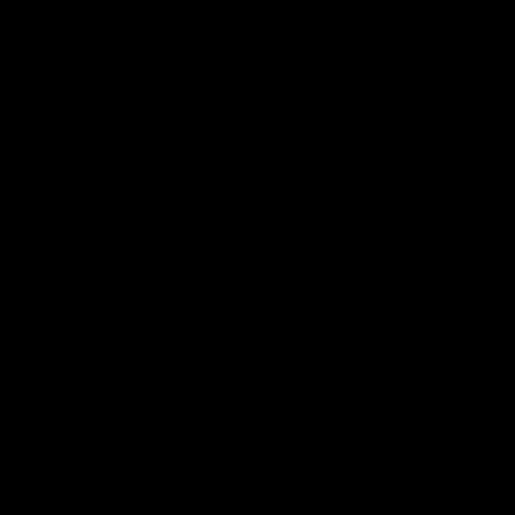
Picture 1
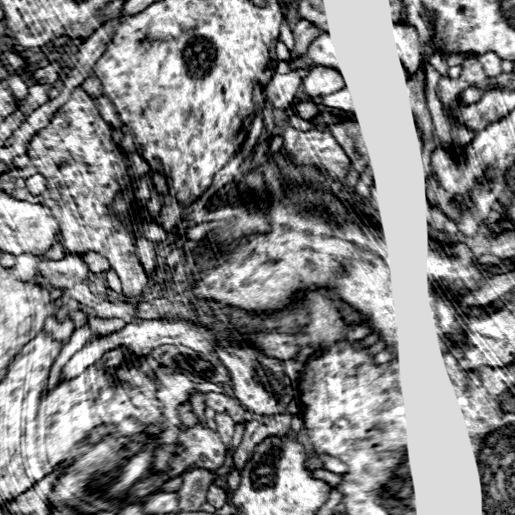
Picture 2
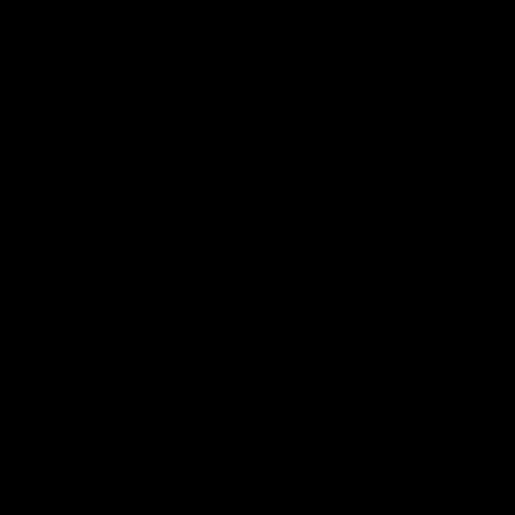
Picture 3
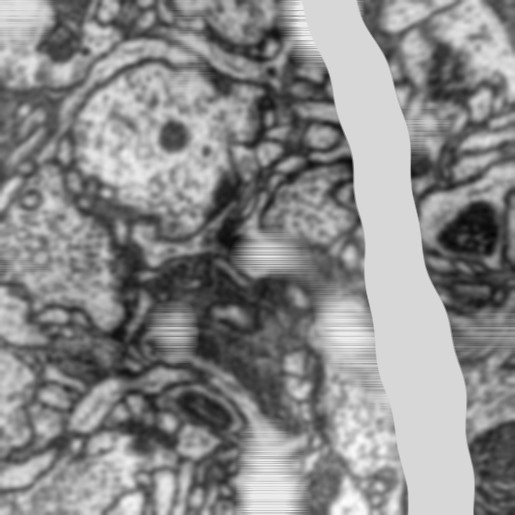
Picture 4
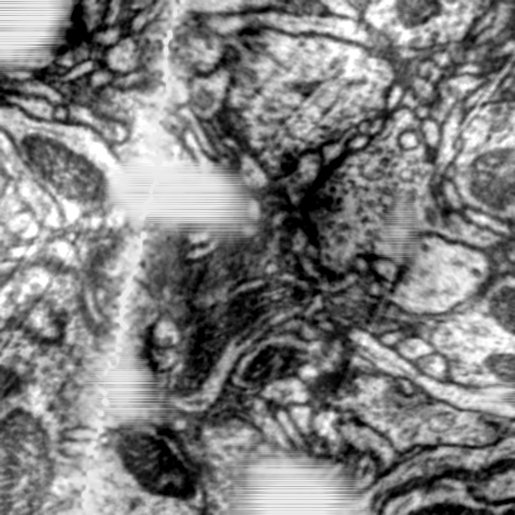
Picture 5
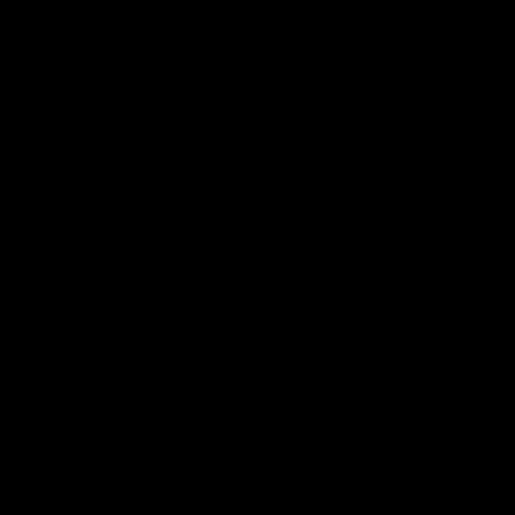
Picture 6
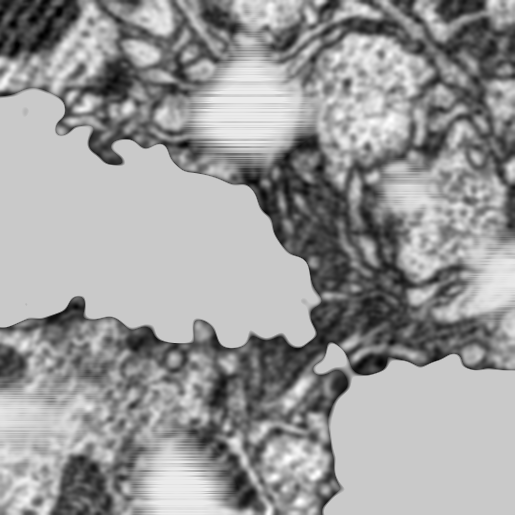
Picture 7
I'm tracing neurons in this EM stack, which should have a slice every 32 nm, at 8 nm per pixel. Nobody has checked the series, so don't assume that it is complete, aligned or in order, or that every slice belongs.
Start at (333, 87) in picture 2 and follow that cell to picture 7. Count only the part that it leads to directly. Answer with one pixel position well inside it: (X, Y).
(172, 115)

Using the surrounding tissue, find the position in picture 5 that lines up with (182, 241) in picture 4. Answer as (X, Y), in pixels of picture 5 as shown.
(276, 177)

